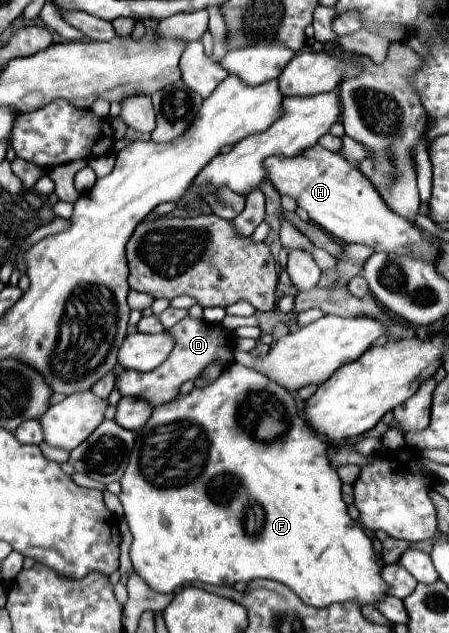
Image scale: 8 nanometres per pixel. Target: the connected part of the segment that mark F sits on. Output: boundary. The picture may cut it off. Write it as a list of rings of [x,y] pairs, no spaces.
[[[231,363],[211,385],[199,389],[195,387],[191,393],[179,399],[155,407],[151,419],[143,425],[141,431],[137,431],[135,447],[131,451],[127,471],[121,479],[121,493],[119,493],[125,519],[129,521],[129,529],[133,533],[131,561],[135,573],[139,573],[143,581],[157,593],[173,593],[181,585],[199,583],[199,581],[207,585],[233,585],[237,581],[247,583],[251,579],[263,577],[291,587],[301,601],[313,607],[329,607],[333,603],[347,603],[347,601],[357,601],[359,607],[365,605],[377,607],[389,595],[387,593],[389,585],[381,577],[383,565],[363,527],[349,517],[347,505],[341,497],[341,479],[337,471],[331,469],[325,451],[327,445],[317,435],[313,435],[307,429],[305,421],[301,419],[293,395],[287,393],[283,387],[271,383],[259,371],[253,371],[239,363]]]

